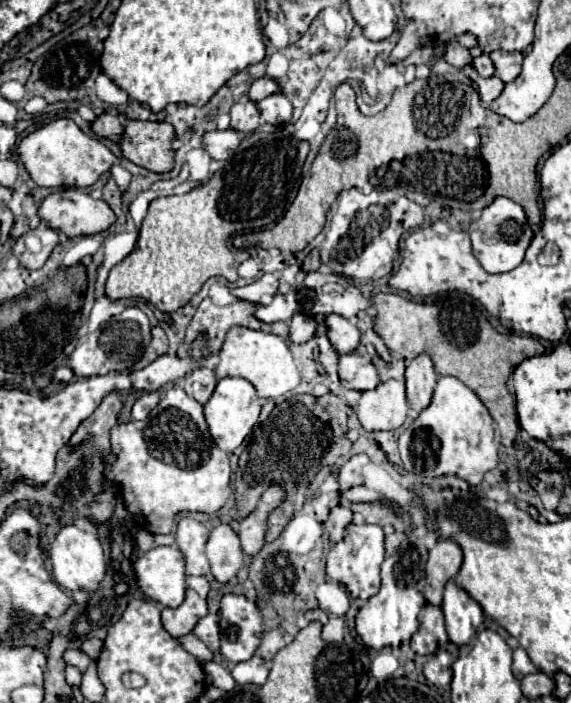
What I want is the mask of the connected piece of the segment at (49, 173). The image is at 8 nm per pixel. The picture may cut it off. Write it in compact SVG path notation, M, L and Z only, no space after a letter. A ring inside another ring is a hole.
M54 120L44 128L28 134L18 144L18 156L28 170L30 178L44 188L58 188L58 186L92 186L104 172L108 172L114 164L120 164L102 142L96 138L86 136L72 120Z

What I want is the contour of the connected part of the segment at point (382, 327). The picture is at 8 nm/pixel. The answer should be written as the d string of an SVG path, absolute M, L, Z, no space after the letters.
M454 292L432 304L418 304L398 294L376 294L374 306L378 310L374 330L382 336L394 358L408 362L426 352L440 376L456 376L478 394L482 404L490 410L504 446L510 446L516 440L520 424L506 380L520 362L546 352L538 340L496 332L490 326L484 308L466 294Z

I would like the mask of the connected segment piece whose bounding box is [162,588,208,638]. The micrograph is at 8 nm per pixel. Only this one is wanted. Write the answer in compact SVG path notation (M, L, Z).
M192 588L186 590L186 600L178 608L164 608L162 610L162 626L164 630L174 636L186 636L198 624L200 618L208 614L206 600L202 600Z

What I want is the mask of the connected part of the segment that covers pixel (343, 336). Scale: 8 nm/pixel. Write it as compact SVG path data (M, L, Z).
M330 314L326 316L326 330L328 330L328 340L336 348L338 354L348 354L356 350L360 344L360 332L356 324L344 316Z

